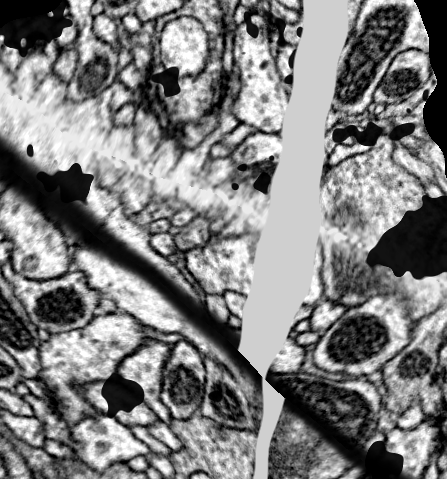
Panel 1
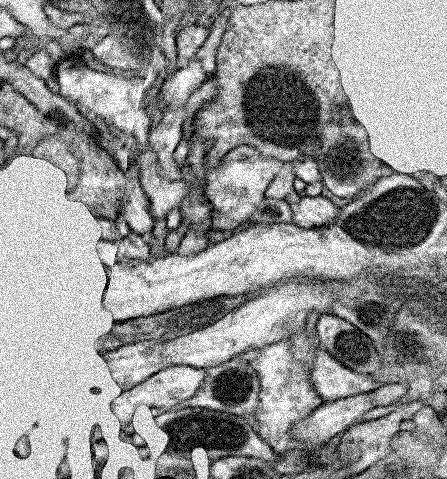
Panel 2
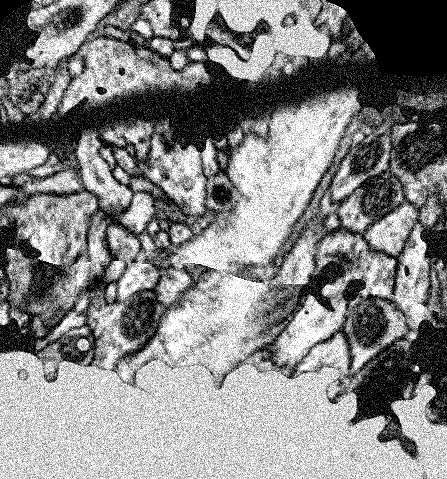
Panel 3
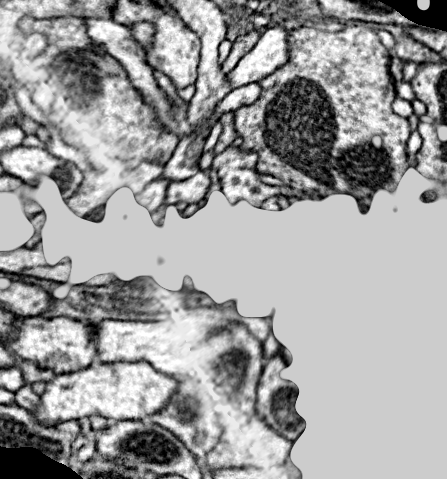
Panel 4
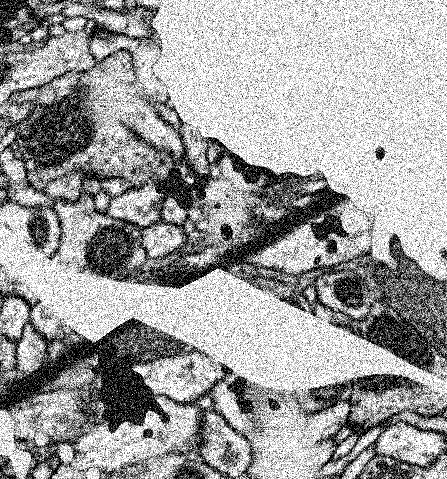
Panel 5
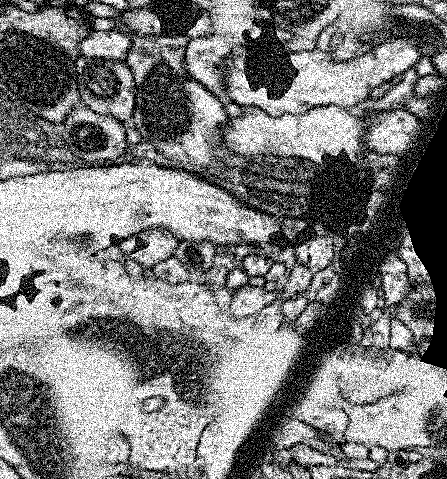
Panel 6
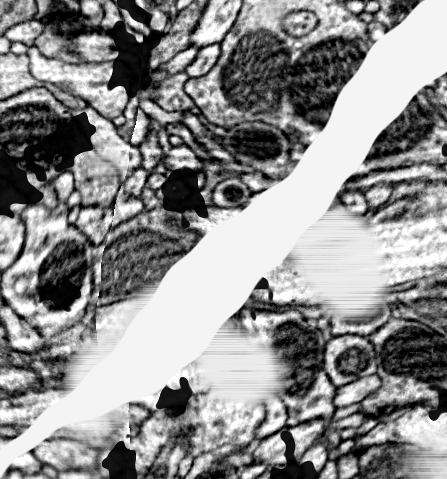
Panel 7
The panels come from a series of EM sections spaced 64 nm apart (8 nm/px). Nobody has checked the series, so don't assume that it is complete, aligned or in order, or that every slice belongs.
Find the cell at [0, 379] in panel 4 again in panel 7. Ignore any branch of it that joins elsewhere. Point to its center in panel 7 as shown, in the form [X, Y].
[77, 478]

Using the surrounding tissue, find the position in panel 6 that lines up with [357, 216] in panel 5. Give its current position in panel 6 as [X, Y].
[72, 202]

